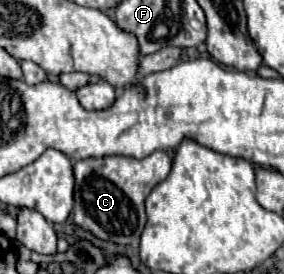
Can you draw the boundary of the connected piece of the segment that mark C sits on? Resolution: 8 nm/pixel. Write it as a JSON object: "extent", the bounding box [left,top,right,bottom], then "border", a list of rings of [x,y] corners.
{"extent":[74,151,172,245],"border":[[[154,151],[144,159],[132,159],[122,155],[100,157],[100,159],[82,159],[74,163],[74,223],[94,237],[118,243],[118,245],[136,245],[140,241],[142,229],[146,225],[144,199],[150,191],[166,179],[172,167],[172,157],[166,151]]]}

